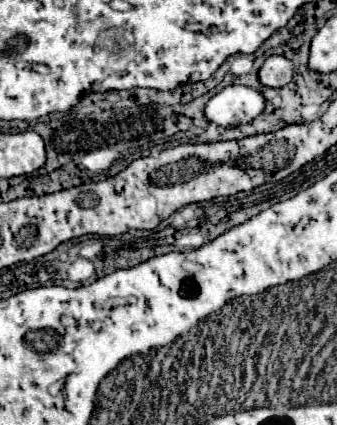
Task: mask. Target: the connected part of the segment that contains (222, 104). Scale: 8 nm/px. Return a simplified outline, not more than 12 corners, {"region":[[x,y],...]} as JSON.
{"region":[[233,84],[205,106],[219,126],[249,124],[265,108],[265,96]]}

